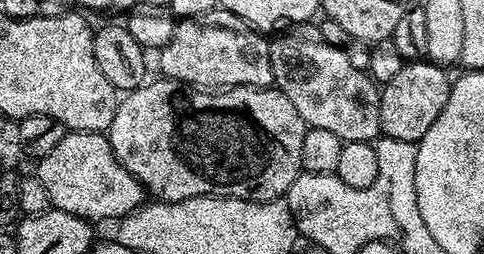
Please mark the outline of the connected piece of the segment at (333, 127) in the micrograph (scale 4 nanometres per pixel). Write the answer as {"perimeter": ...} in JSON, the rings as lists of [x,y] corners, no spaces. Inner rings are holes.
{"perimeter":[[[310,22],[278,35],[270,40],[274,84],[296,106],[296,114],[309,127],[328,130],[344,142],[377,141],[382,132],[382,93],[365,71],[352,66],[346,49],[324,42],[318,27]]]}

